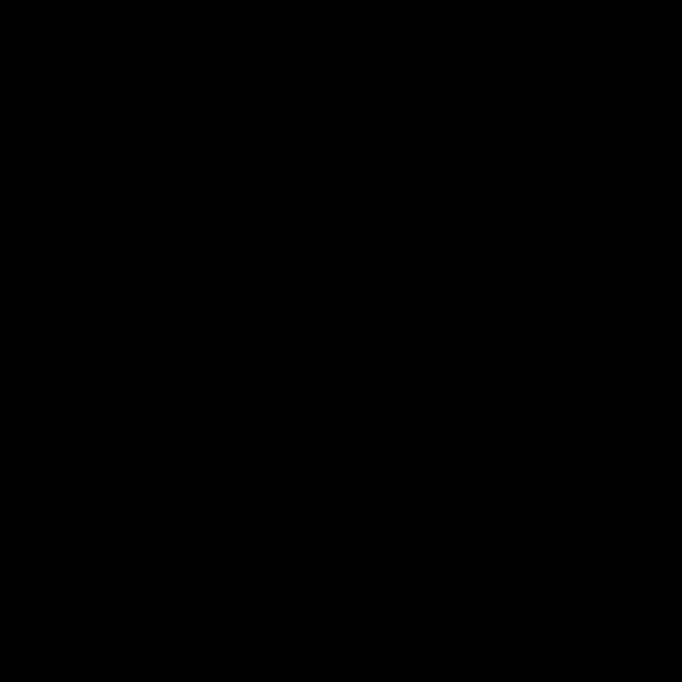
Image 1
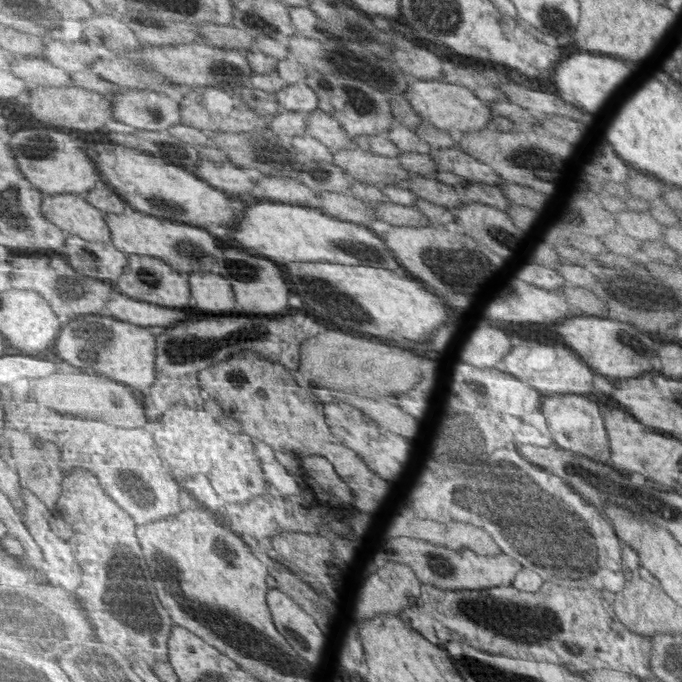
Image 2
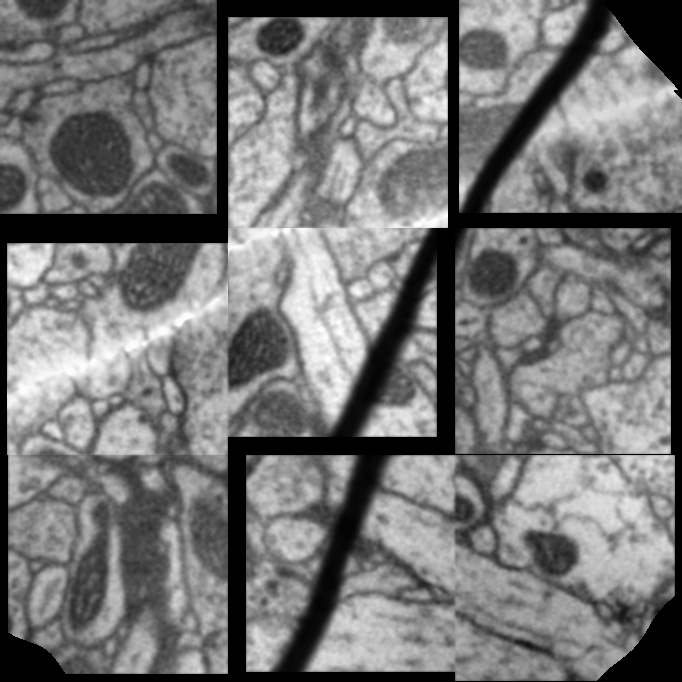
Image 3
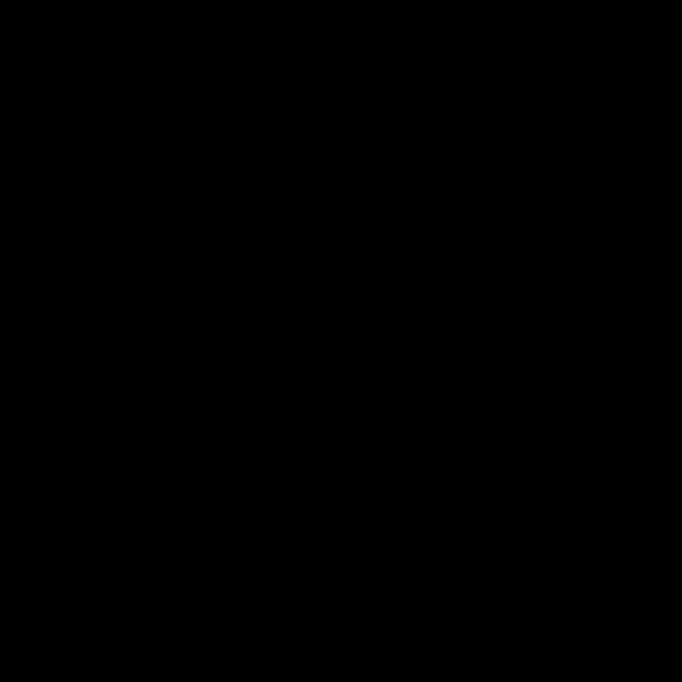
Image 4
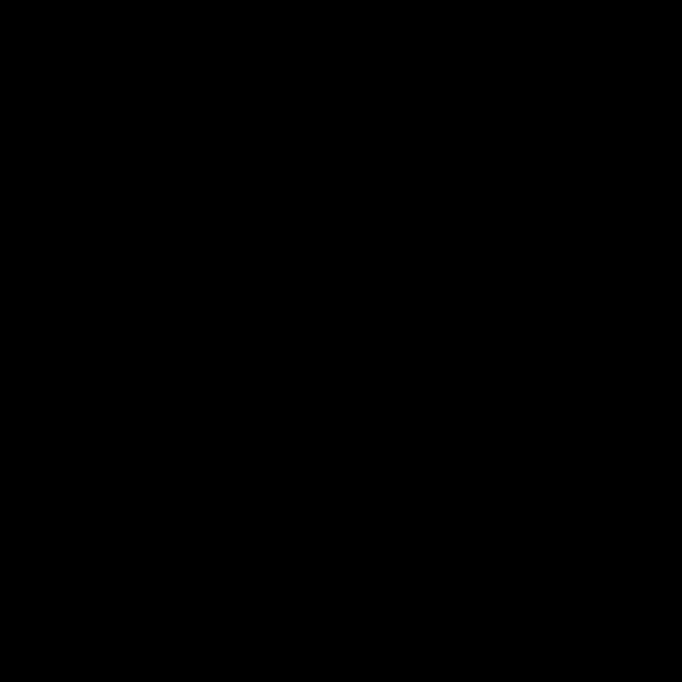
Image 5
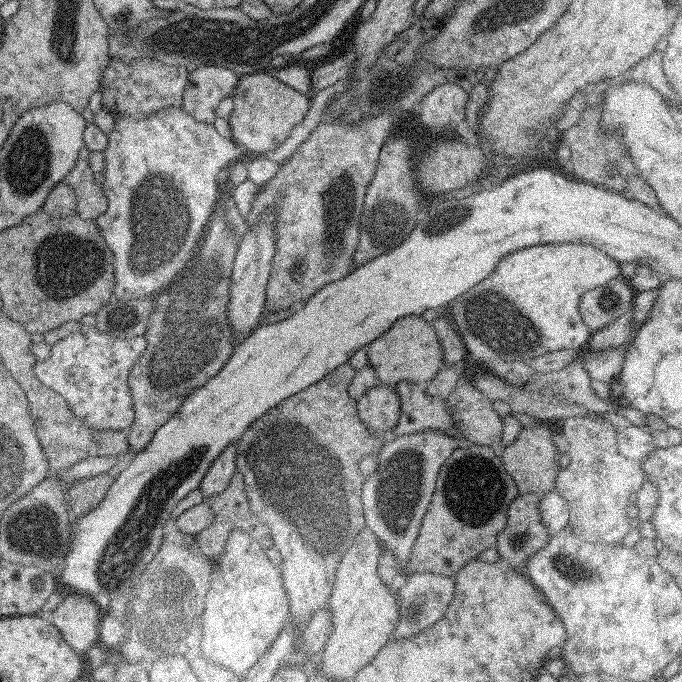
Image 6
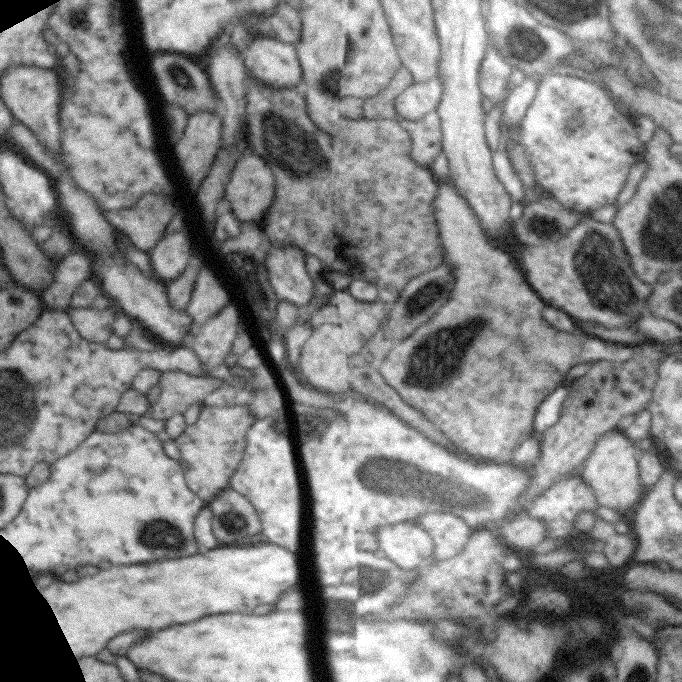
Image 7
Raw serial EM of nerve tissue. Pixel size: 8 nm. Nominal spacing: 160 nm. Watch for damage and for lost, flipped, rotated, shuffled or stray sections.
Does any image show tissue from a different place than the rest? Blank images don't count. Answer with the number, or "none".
2

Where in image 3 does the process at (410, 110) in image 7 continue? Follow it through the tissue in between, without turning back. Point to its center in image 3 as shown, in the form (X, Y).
(371, 100)

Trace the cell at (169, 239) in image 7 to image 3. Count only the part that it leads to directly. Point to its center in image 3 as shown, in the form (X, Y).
(573, 293)

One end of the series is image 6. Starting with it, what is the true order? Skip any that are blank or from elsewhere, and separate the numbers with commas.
6, 3, 7

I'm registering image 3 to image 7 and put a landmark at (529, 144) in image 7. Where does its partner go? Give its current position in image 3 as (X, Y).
(262, 137)

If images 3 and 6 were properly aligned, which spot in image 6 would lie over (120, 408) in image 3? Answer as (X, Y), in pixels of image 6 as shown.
(233, 125)

